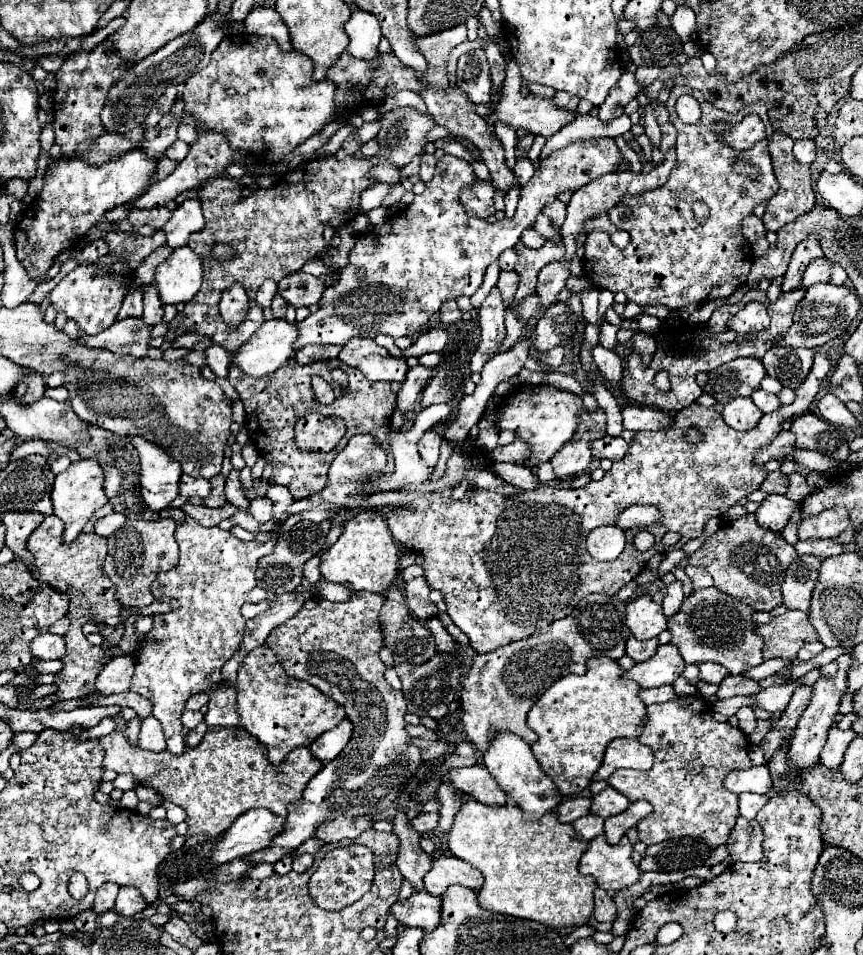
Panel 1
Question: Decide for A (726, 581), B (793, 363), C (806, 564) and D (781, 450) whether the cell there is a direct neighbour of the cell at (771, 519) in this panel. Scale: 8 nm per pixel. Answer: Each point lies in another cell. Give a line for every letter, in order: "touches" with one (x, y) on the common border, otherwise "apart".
A: touches (762, 527)
B: apart
C: apart
D: apart

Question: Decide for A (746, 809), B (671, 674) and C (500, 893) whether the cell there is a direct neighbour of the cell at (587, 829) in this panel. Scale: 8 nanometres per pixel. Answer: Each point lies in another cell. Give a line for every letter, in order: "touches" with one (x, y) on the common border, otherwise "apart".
A: apart
B: apart
C: touches (575, 836)

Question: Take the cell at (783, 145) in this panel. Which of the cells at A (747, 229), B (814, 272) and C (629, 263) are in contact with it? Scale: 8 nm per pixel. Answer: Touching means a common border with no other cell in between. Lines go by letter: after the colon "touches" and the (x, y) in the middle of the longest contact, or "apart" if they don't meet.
A: touches (763, 224)
B: apart
C: touches (773, 170)

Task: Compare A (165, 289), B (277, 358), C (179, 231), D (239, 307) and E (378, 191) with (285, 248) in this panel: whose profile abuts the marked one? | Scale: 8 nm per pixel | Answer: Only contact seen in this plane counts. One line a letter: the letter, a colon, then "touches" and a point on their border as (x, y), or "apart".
A: touches (202, 270)
B: touches (248, 337)
C: touches (203, 220)
D: touches (247, 308)
E: touches (360, 195)

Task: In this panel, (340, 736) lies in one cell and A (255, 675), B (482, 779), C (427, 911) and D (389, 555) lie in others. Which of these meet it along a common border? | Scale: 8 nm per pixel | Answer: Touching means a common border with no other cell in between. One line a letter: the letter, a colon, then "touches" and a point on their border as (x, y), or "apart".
A: touches (326, 731)
B: apart
C: apart
D: apart

